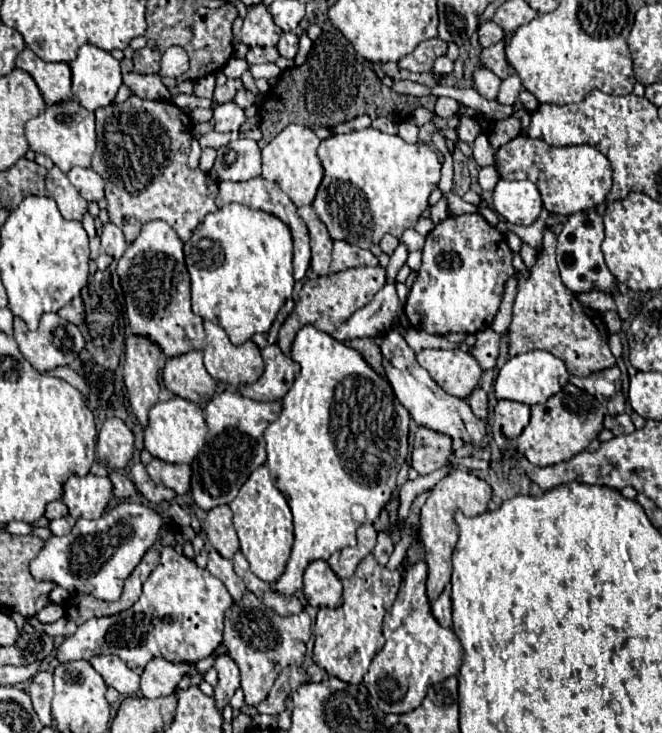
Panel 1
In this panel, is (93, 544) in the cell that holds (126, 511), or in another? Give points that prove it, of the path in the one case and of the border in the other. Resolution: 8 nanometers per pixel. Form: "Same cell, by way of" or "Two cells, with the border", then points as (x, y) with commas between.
Same cell, by way of (108, 534)

